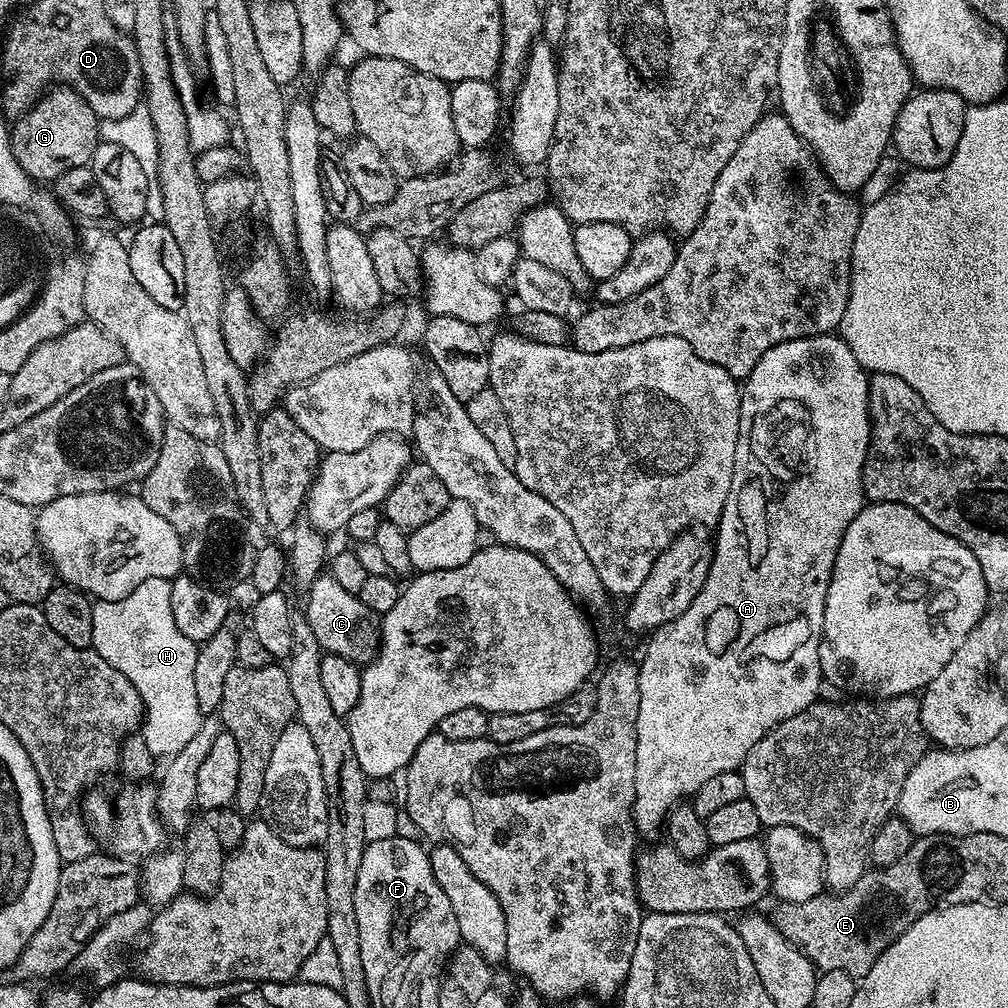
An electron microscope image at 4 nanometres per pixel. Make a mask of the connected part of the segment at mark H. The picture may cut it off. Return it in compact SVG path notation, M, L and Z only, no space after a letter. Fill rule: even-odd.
M146 578L137 588L131 589L121 600L104 600L100 598L93 603L94 634L92 648L114 670L122 670L130 682L134 682L134 690L144 703L144 723L142 735L146 738L146 746L157 758L177 756L184 748L193 743L192 740L200 732L200 723L206 720L205 713L198 710L198 693L194 691L194 666L196 665L197 641L186 638L178 630L174 622L174 610L170 610L170 590L172 580L166 578Z

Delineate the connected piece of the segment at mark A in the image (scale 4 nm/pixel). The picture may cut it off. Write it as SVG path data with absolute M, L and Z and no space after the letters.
M829 334L827 336L807 336L806 338L798 338L790 342L782 342L770 350L766 350L766 354L762 354L762 358L758 358L754 370L750 370L748 379L743 381L740 394L738 446L734 450L734 478L730 482L730 494L726 498L726 506L720 515L720 523L717 524L714 529L716 540L714 539L712 565L706 574L706 582L702 586L702 590L698 590L698 598L694 598L694 602L690 602L690 606L686 606L686 610L682 614L678 614L678 618L674 618L674 622L666 622L666 626L656 629L655 632L647 637L648 645L644 648L644 661L639 661L638 664L640 670L640 681L638 682L640 701L638 702L638 722L636 723L636 765L634 766L634 806L632 807L632 820L636 824L637 833L644 834L644 832L656 832L659 828L661 831L661 829L665 827L667 818L672 809L685 798L695 796L698 786L704 785L708 779L716 777L717 774L726 774L727 772L743 769L746 754L750 754L750 750L754 750L756 743L758 743L770 729L774 726L778 726L786 718L790 718L794 714L806 710L811 704L817 703L818 697L821 695L821 693L819 694L820 684L822 685L820 641L824 634L826 594L830 586L830 578L834 570L838 546L842 546L842 538L846 534L850 522L854 522L854 518L866 504L864 487L862 486L862 474L864 473L864 463L868 457L868 445L872 442L872 415L868 413L869 379L869 373L858 362L858 358L854 358L854 354L850 350L848 343L845 342L844 337L839 334Z

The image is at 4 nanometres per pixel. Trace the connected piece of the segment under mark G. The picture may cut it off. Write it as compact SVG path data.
M53 86L40 97L38 103L25 116L21 116L11 125L14 158L18 158L18 166L22 166L22 170L26 170L26 174L32 181L55 182L59 176L66 174L66 170L87 168L91 165L94 150L102 143L100 122L100 117L94 114L94 110L86 102L86 98L82 98L73 88Z

